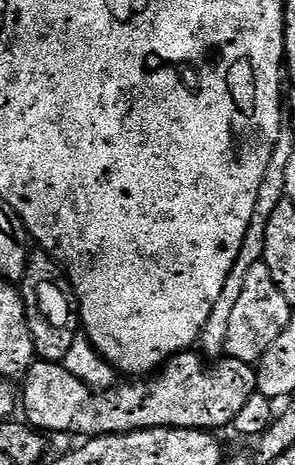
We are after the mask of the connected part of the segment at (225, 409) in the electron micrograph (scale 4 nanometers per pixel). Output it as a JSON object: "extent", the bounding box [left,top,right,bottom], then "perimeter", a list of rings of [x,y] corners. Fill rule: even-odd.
{"extent":[70,350,257,438],"perimeter":[[[190,350],[172,356],[148,378],[125,383],[129,384],[121,382],[105,391],[94,391],[75,374],[70,374],[70,433],[92,438],[118,432],[141,432],[145,428],[228,429],[239,410],[257,392],[257,370],[242,360],[222,358],[209,363],[204,355]]]}

